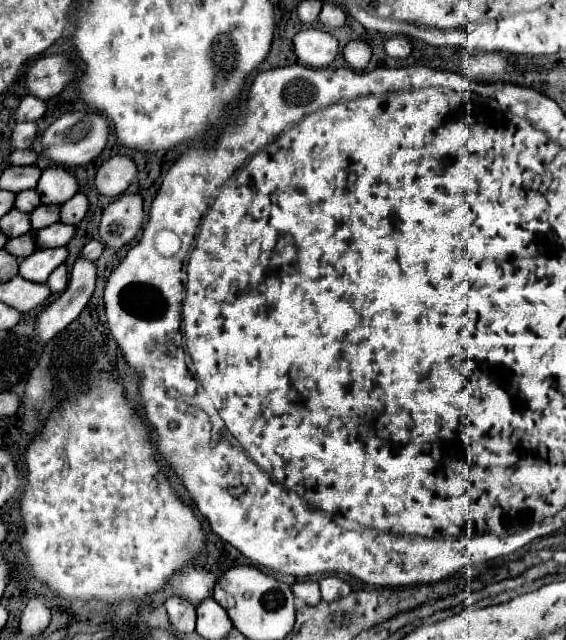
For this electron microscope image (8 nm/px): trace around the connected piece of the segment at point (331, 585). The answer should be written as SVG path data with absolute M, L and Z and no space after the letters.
M326 576L320 580L320 590L322 590L322 600L332 602L332 600L338 600L338 598L350 594L352 588L348 582L344 582L338 576Z

